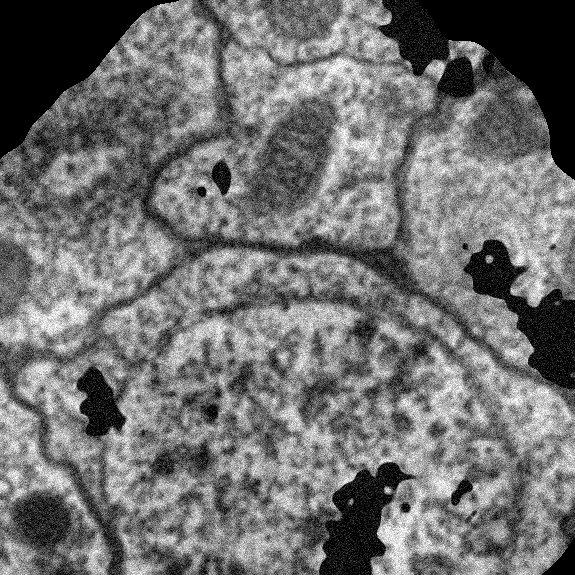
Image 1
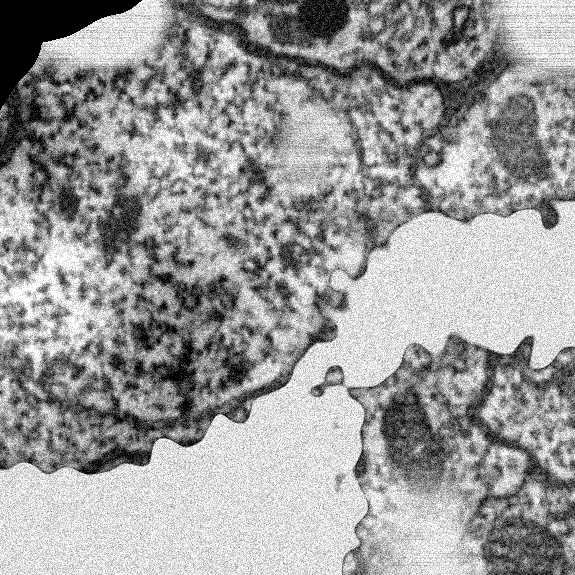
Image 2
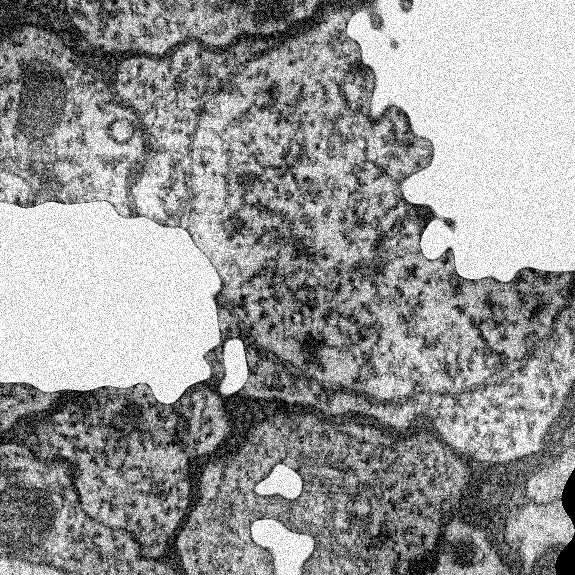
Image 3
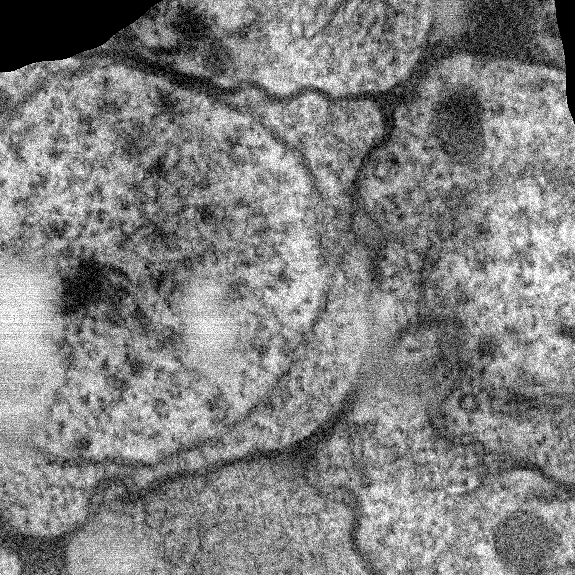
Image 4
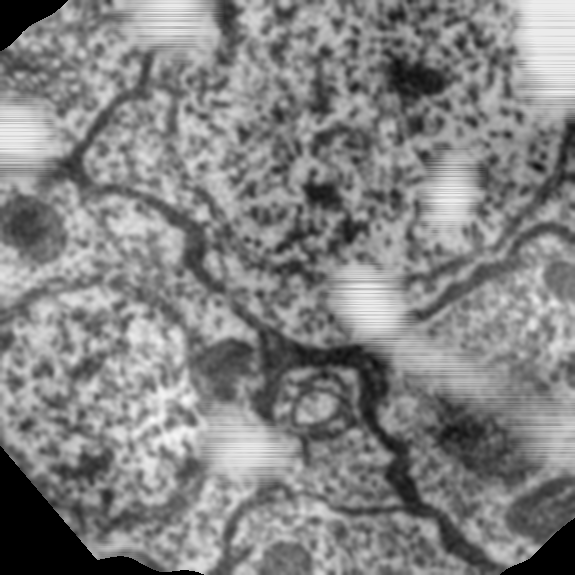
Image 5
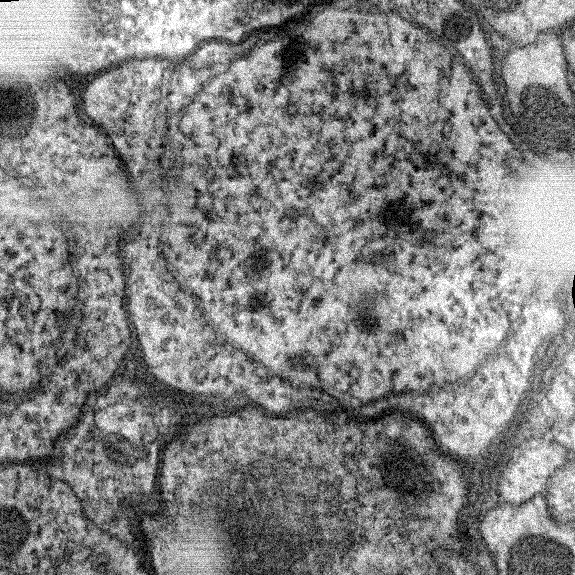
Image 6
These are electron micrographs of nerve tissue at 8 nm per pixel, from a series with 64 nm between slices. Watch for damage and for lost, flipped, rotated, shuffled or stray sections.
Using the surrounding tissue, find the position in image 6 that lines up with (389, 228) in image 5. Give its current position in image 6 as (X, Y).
(291, 324)

